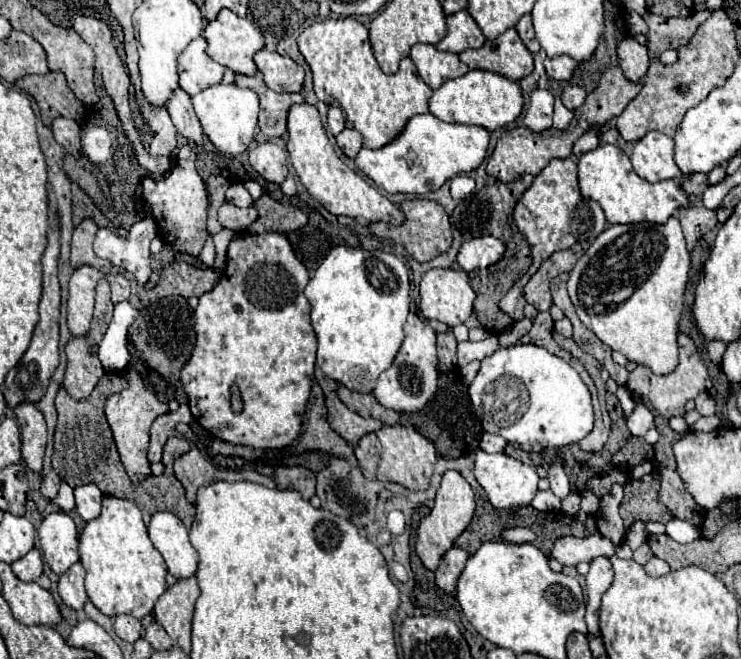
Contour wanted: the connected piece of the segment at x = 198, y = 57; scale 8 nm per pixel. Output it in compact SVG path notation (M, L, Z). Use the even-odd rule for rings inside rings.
M199 36L179 56L179 84L191 96L223 80L225 66L211 60L205 48L207 42L203 36Z

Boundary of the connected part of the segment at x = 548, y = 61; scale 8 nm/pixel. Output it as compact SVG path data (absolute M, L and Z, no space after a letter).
M559 56L559 58L545 58L545 68L547 68L547 76L553 80L569 80L573 70L575 70L577 62L569 56Z

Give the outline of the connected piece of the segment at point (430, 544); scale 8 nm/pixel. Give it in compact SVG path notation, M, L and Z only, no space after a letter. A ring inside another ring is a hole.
M447 470L443 474L441 486L437 490L435 496L435 506L431 510L431 514L427 518L423 518L423 522L417 528L417 556L421 558L423 566L429 570L437 570L441 556L453 546L453 542L457 540L457 536L471 524L475 514L475 492L469 486L469 482L455 470Z

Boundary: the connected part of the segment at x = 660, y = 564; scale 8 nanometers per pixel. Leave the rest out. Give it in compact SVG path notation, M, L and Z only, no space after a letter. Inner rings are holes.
M653 556L653 558L645 564L645 572L647 572L649 576L665 576L665 574L671 572L671 568L669 568L669 564L667 564L665 560Z

